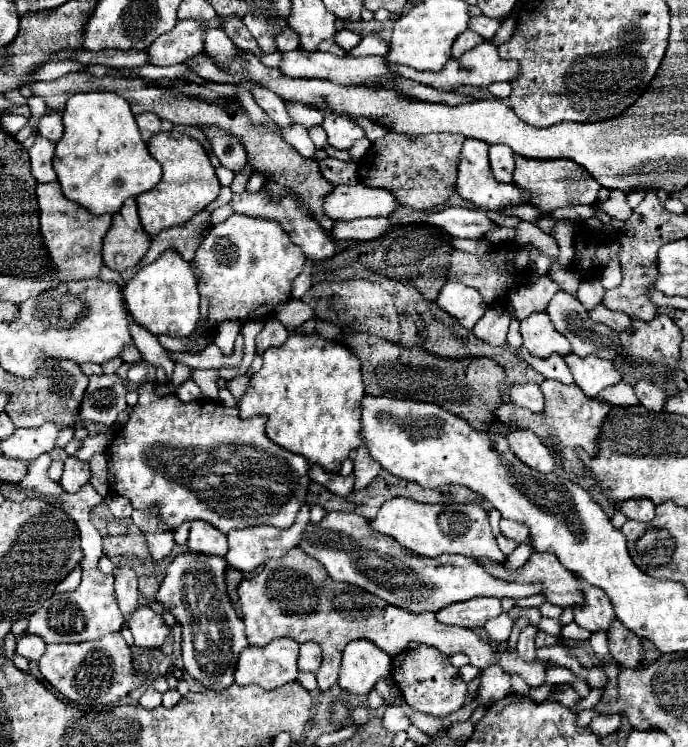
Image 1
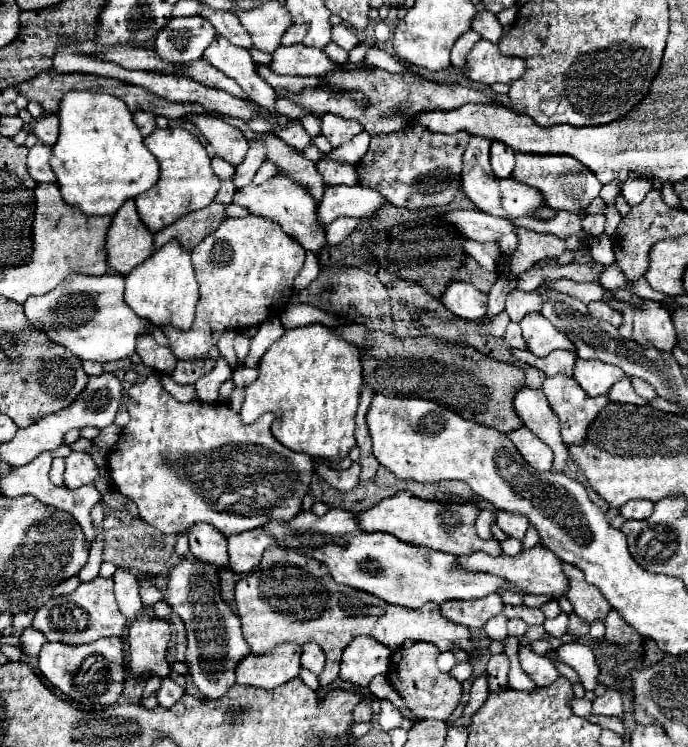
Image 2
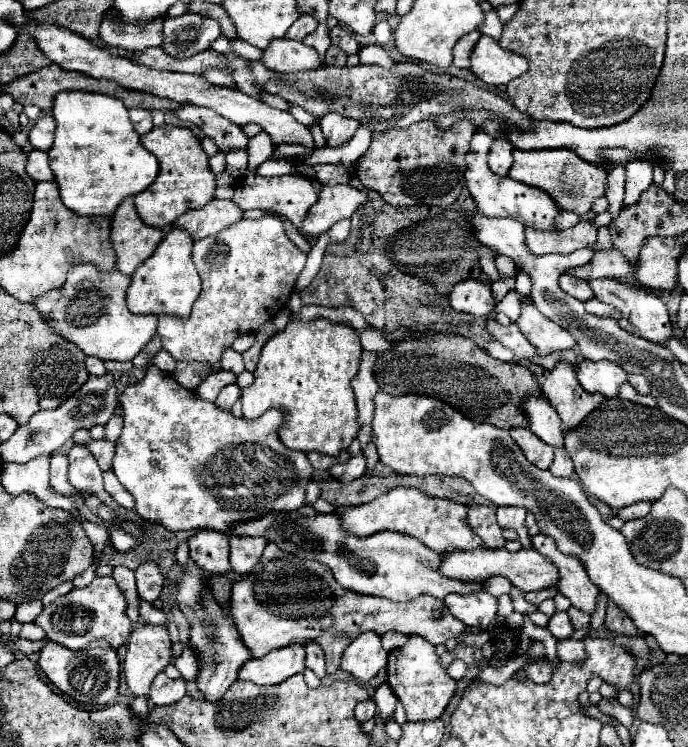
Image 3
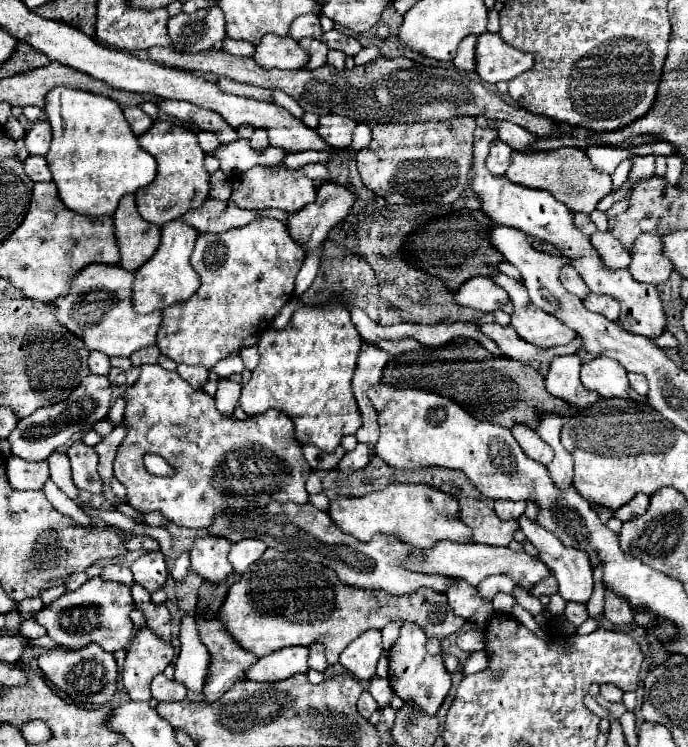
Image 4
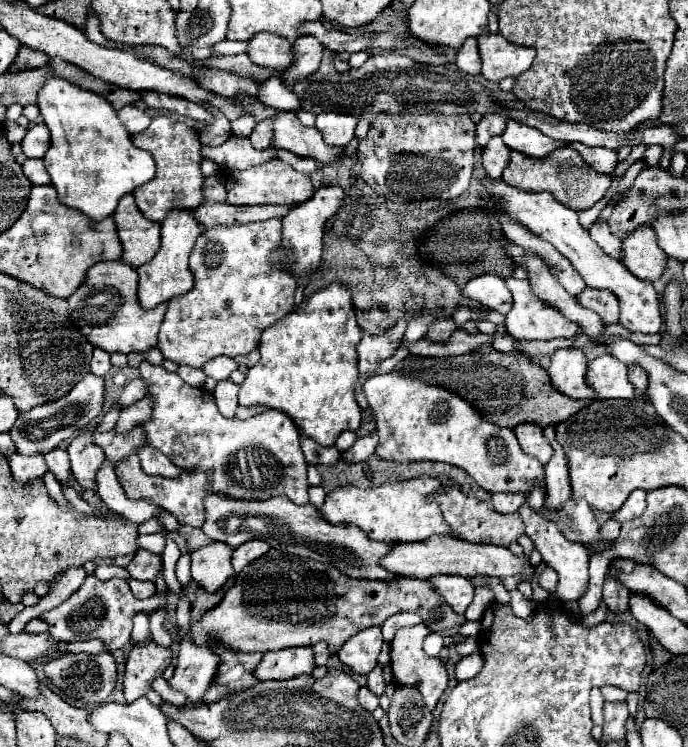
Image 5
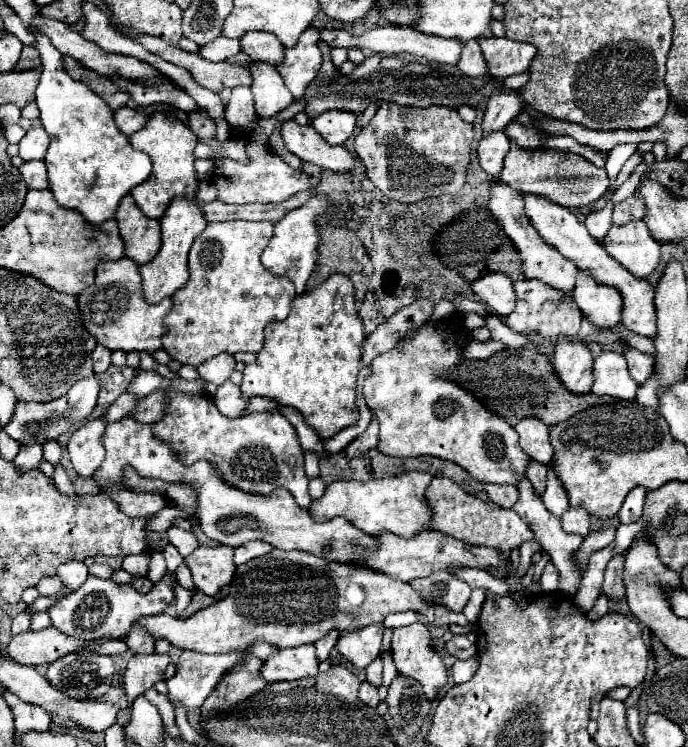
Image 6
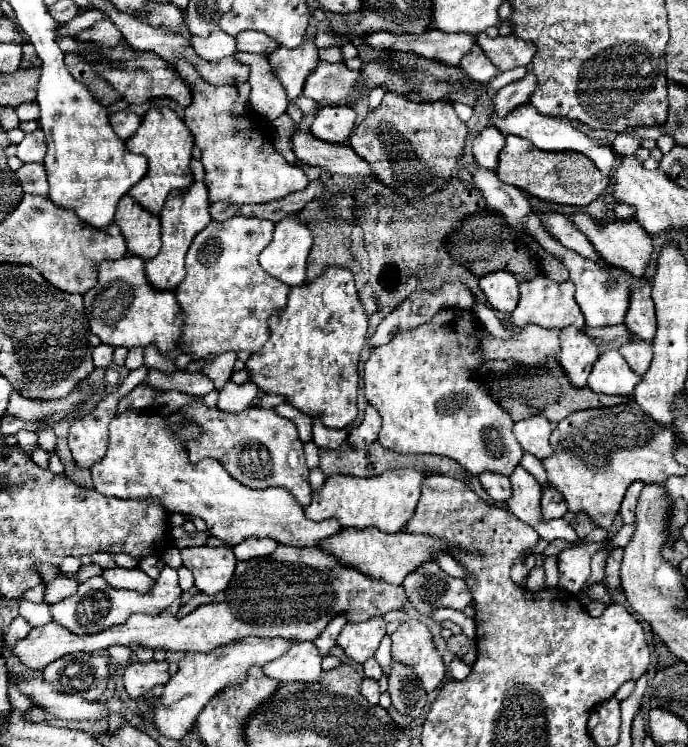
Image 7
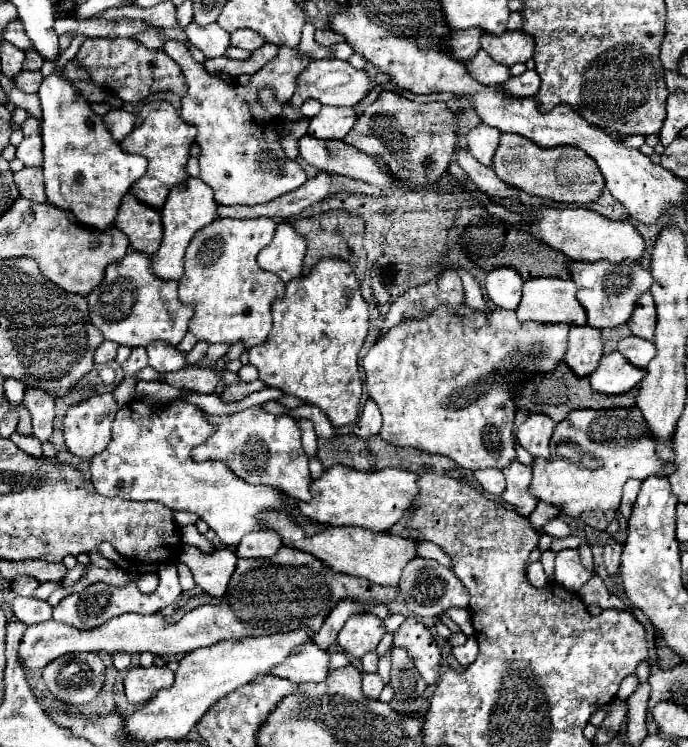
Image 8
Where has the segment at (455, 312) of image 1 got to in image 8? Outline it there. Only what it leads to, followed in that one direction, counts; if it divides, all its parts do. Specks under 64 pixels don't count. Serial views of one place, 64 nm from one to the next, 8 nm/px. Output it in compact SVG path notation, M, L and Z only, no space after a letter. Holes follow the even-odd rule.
M496 268L486 276L486 296L496 308L516 310L522 298L522 282L514 268Z

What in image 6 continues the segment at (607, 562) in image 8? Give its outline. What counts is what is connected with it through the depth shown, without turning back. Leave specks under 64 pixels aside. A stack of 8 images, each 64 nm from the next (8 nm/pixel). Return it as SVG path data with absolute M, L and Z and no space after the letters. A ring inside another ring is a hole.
M614 556L608 562L606 574L604 574L604 584L602 584L602 594L610 600L624 600L626 596L626 586L622 580L624 572L624 556Z

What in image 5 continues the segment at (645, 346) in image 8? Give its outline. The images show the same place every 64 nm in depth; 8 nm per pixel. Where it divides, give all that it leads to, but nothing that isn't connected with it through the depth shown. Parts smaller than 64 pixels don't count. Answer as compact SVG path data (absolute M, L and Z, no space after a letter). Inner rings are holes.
M630 366L628 368L628 378L630 378L630 382L634 384L634 388L638 390L638 392L646 392L646 388L648 388L648 376L646 376L646 372L640 368L640 366Z

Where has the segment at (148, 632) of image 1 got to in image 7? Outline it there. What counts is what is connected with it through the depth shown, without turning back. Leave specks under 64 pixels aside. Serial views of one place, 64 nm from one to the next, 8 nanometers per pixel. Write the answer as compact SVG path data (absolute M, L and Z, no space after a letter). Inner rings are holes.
M150 660L150 662L130 662L128 668L124 670L124 688L128 692L130 698L138 700L142 698L144 692L152 690L158 684L166 684L170 680L168 674L168 662L158 662L158 660Z

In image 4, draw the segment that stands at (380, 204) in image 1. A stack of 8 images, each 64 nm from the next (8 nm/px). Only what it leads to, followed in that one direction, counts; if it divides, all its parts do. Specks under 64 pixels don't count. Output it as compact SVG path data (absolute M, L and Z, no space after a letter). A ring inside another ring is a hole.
M322 184L322 186L318 188L318 198L316 198L316 202L312 202L312 204L308 204L306 208L302 208L300 212L288 216L288 232L290 232L290 236L292 236L296 242L304 244L306 250L316 248L316 246L320 246L320 244L326 240L328 232L330 232L334 226L338 226L338 224L348 216L348 212L350 212L350 208L354 206L354 202L356 202L356 194L350 192L346 186L342 186L342 184Z

